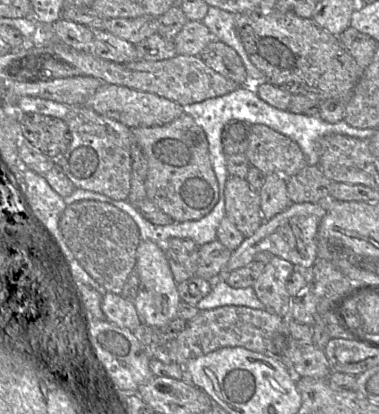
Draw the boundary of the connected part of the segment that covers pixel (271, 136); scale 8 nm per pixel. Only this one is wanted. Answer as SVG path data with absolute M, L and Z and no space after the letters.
M263 124L252 125L246 157L264 175L274 173L287 179L307 166L297 143Z

